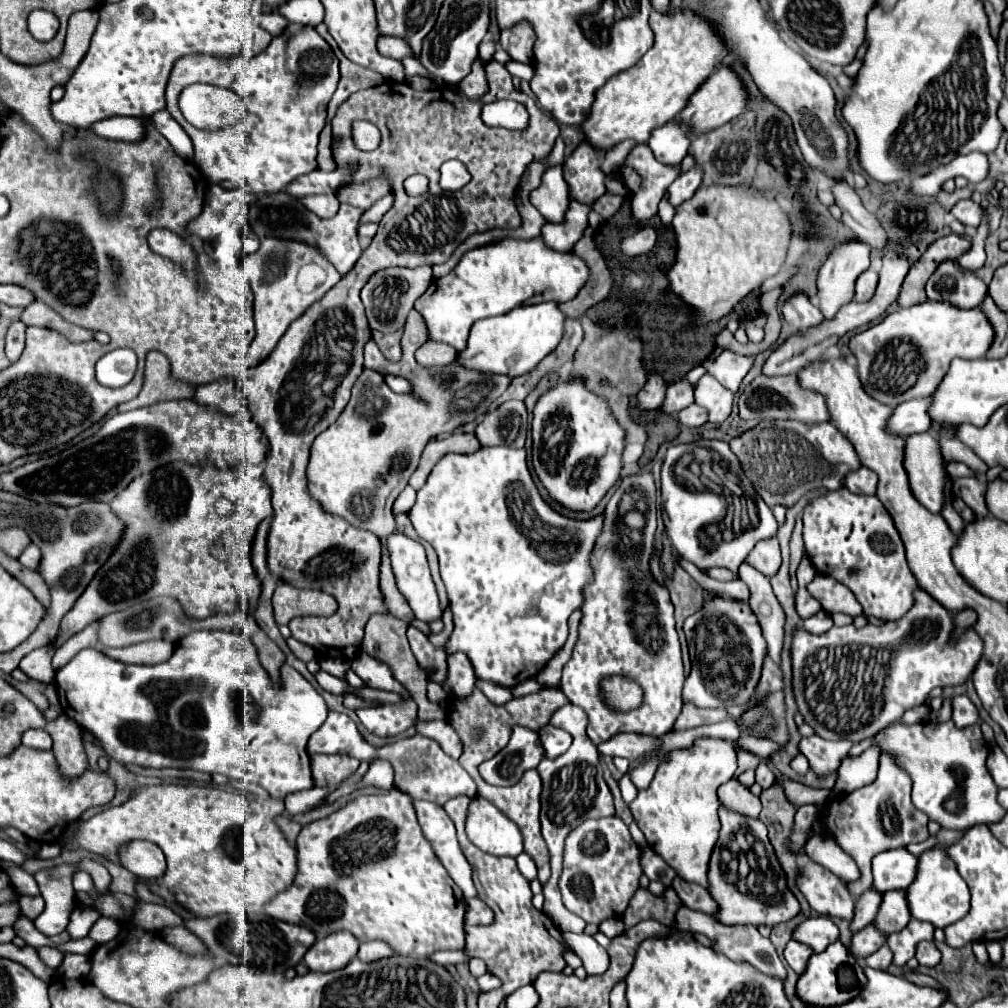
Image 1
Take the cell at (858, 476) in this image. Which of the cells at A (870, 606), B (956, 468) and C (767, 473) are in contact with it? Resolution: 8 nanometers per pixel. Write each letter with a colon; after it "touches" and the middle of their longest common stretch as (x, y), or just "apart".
A: touches (858, 493)
B: apart
C: touches (849, 473)

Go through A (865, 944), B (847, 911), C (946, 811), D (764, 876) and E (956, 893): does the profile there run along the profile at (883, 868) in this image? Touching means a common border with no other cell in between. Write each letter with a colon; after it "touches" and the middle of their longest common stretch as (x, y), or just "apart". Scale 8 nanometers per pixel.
A: apart
B: apart
C: apart
D: apart
E: touches (916, 873)

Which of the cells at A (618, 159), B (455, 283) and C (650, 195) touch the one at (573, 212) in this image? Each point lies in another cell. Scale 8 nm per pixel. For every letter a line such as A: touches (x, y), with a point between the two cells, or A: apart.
A: apart
B: touches (553, 247)
C: apart

